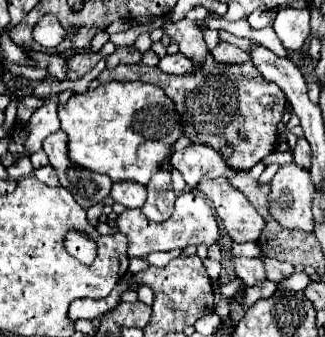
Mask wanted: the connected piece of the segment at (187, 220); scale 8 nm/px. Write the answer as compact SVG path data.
M185 191L177 197L175 201L175 211L173 215L163 221L155 223L143 215L141 209L125 209L121 215L117 215L115 221L117 229L129 239L129 257L141 257L145 259L153 251L173 251L173 249L185 249L189 245L223 245L221 231L217 225L217 217L209 205L209 201L195 193L195 191Z

